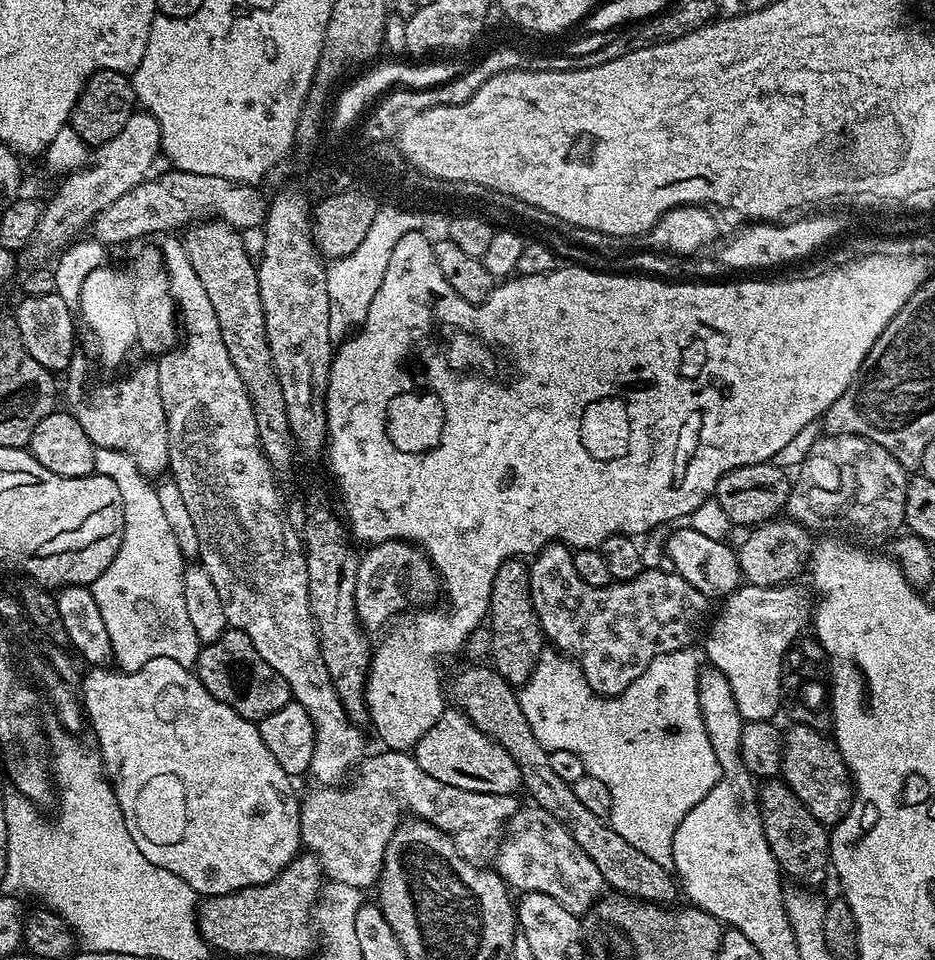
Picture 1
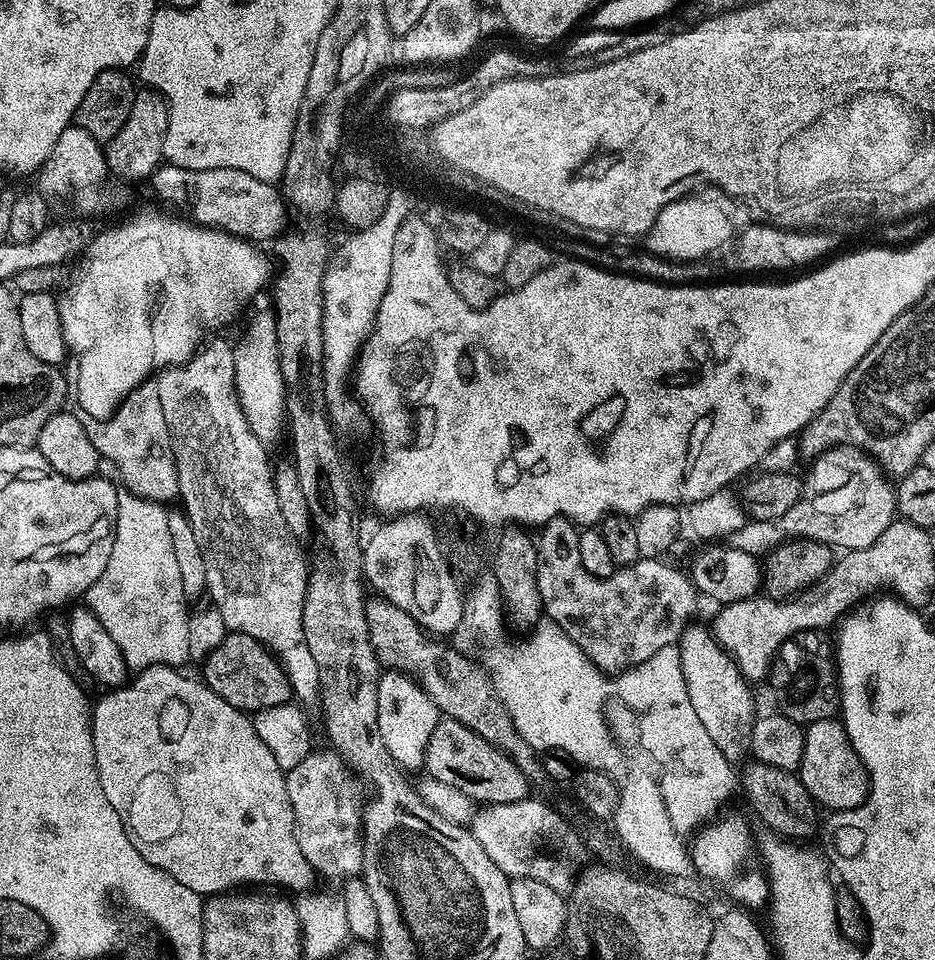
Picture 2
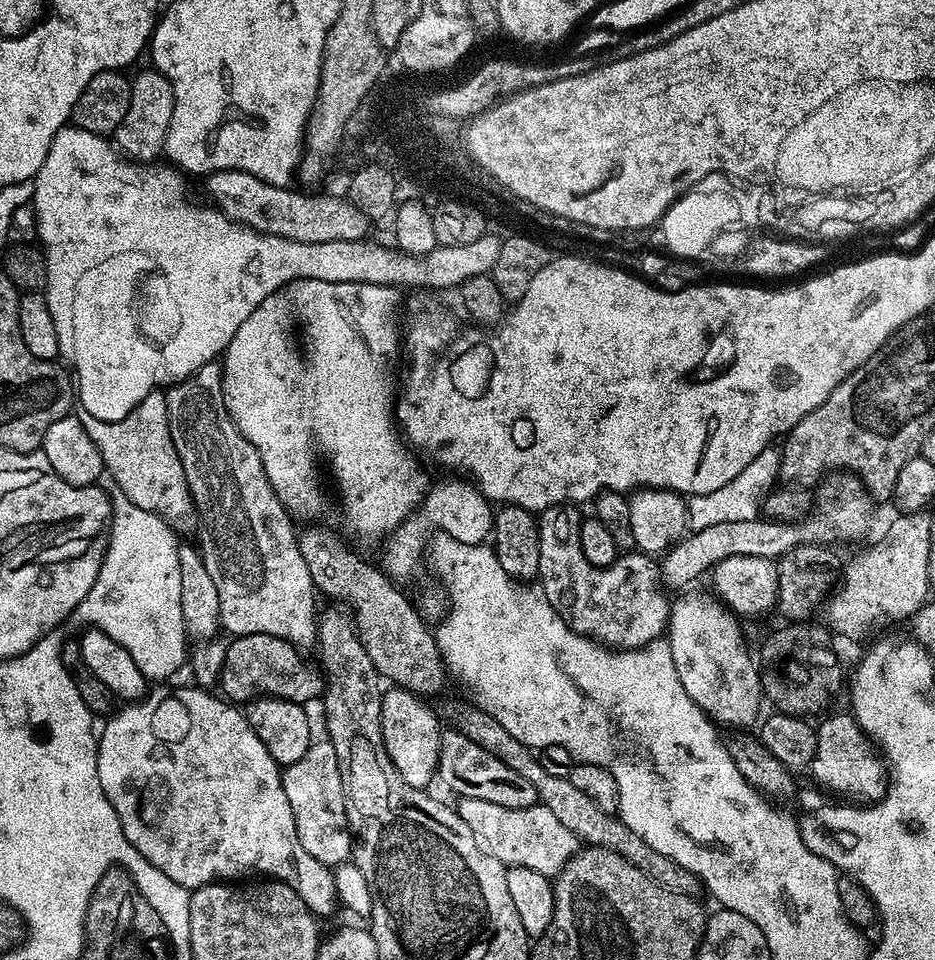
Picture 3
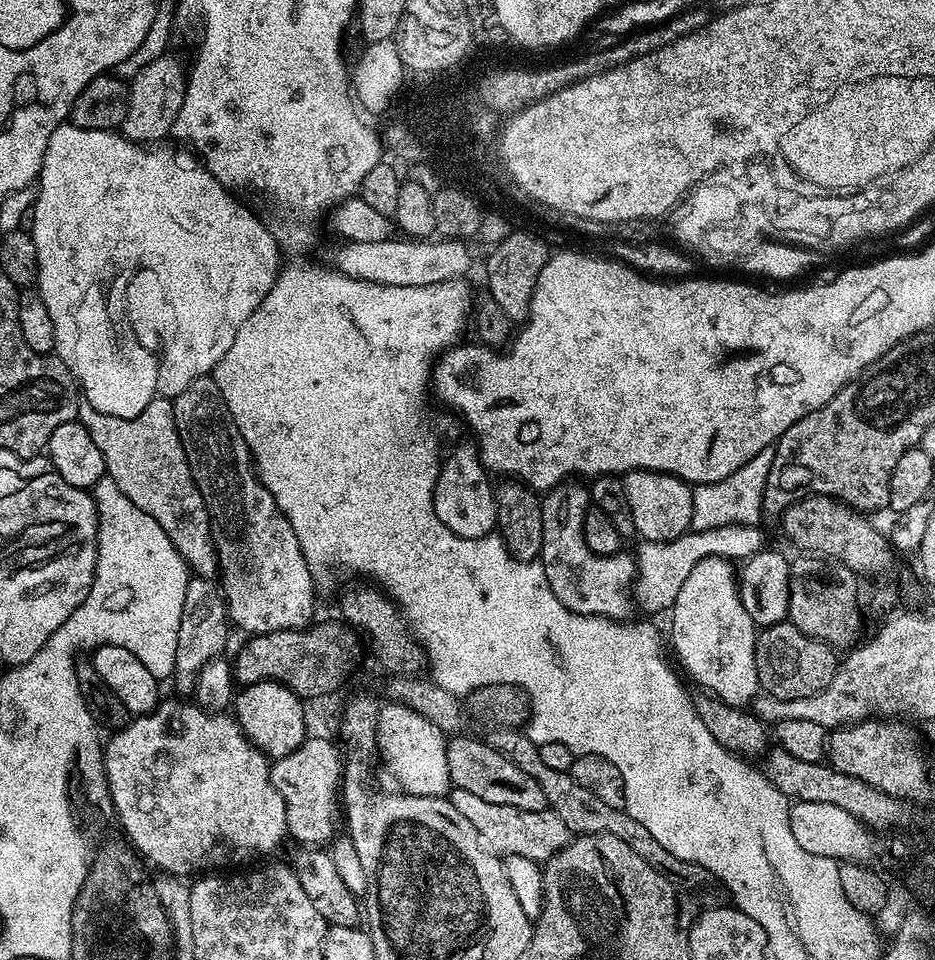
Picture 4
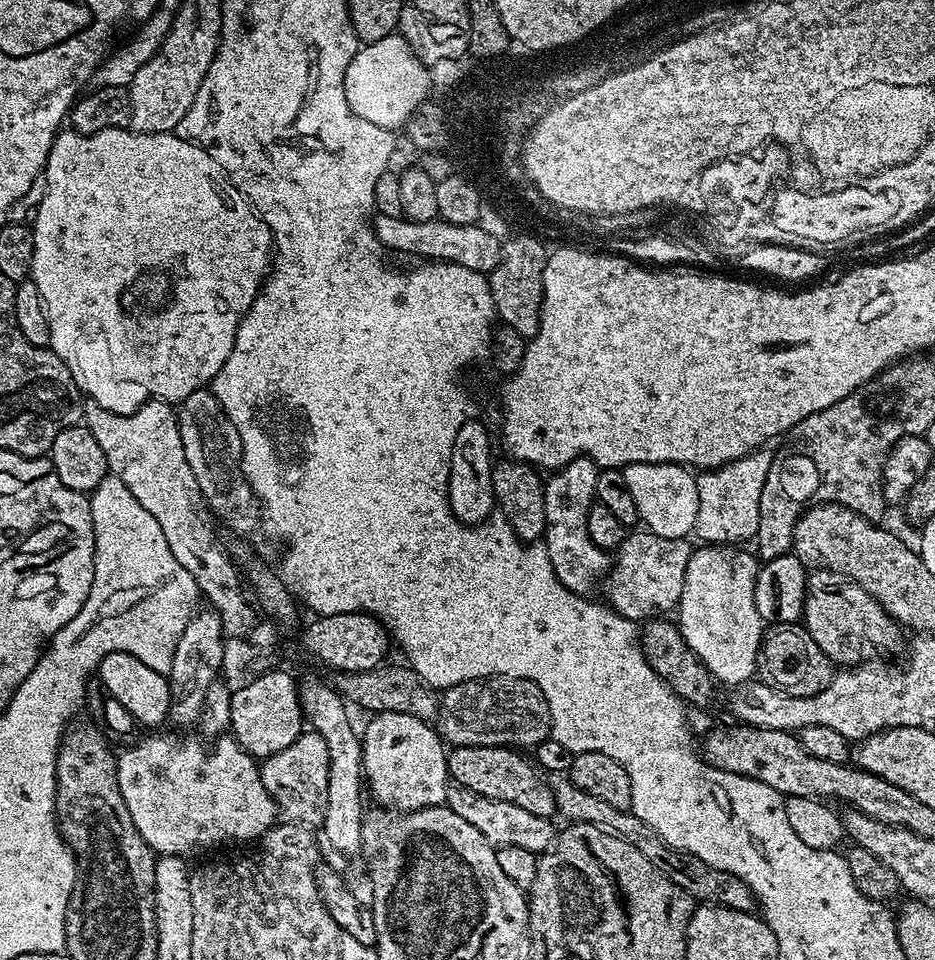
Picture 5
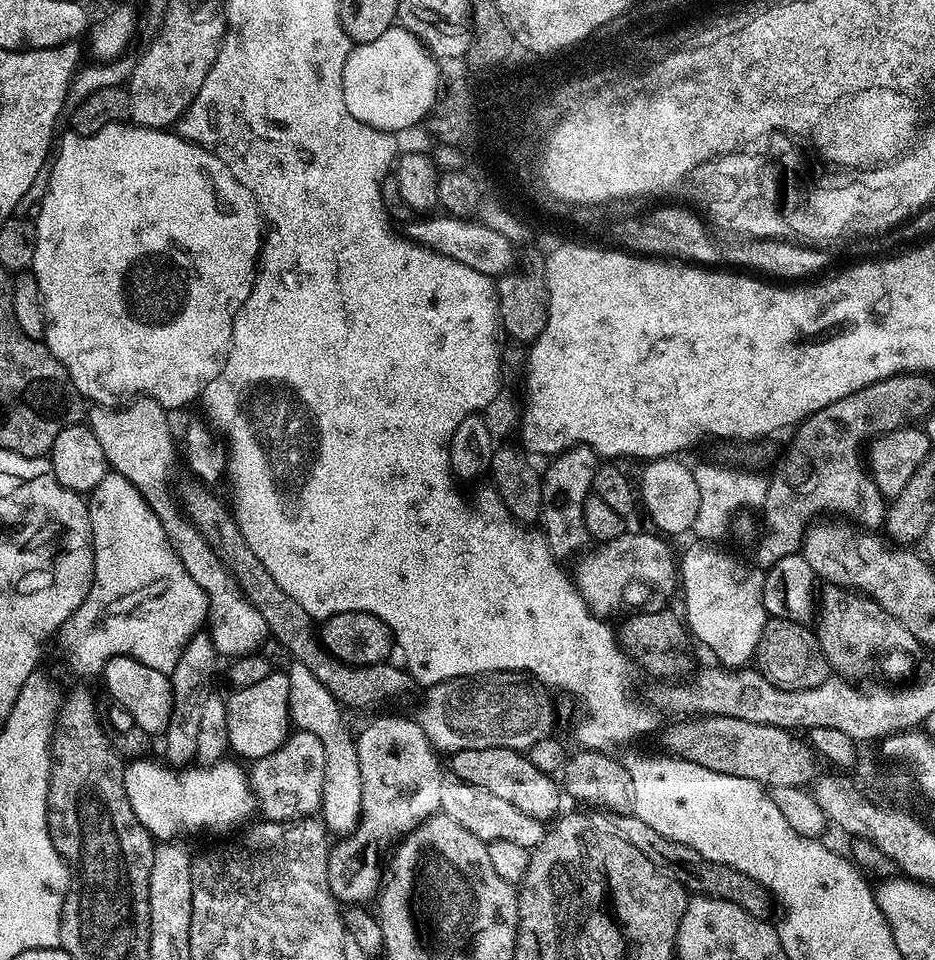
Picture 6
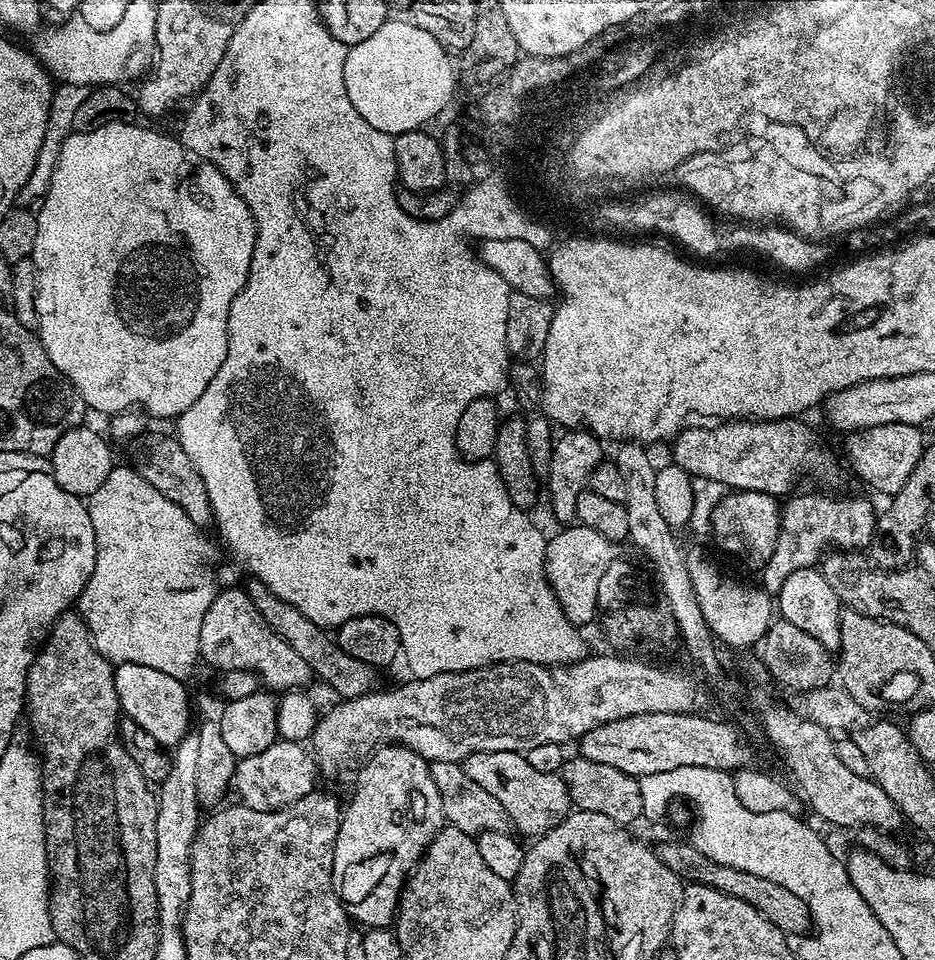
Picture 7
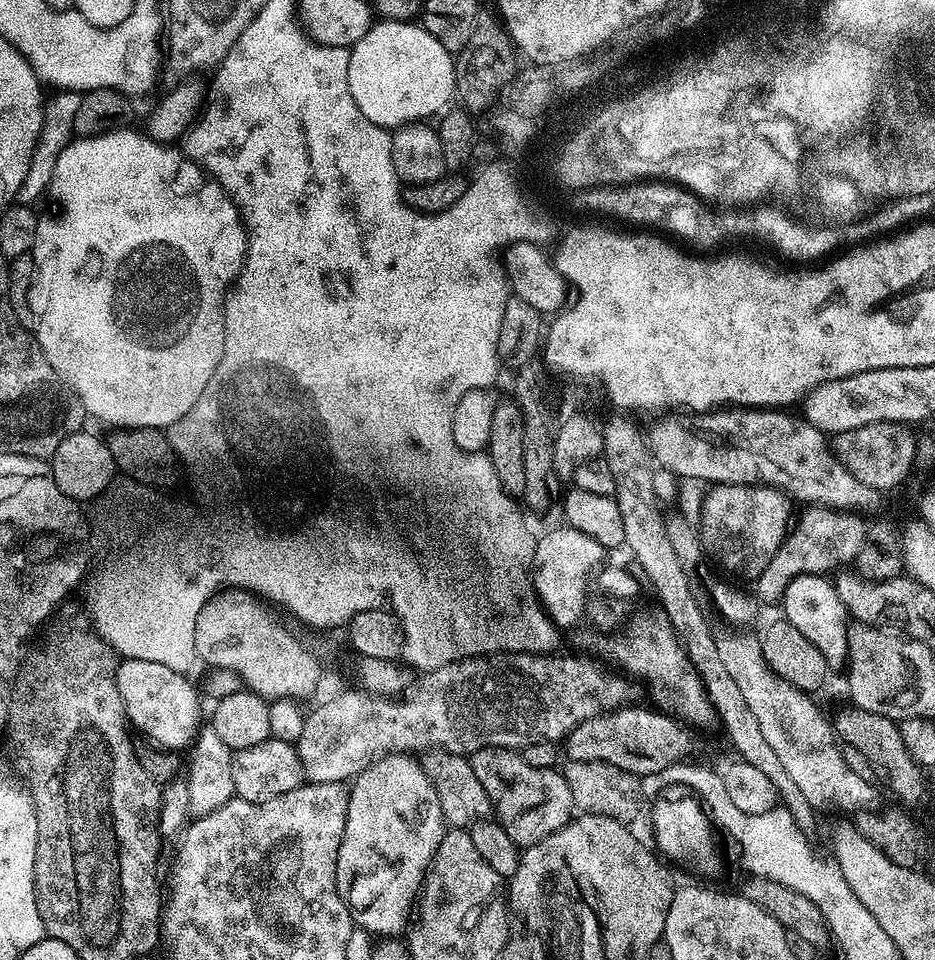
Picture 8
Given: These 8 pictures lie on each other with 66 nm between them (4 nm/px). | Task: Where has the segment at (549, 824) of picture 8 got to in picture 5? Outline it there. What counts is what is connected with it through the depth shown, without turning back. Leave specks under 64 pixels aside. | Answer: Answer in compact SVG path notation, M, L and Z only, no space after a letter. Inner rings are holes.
M453 747L447 753L448 775L461 788L469 788L486 798L514 802L514 806L522 806L522 810L530 810L530 814L551 817L556 812L556 799L549 781L547 779L544 781L545 777L531 763L528 765L520 756L523 755L519 751L509 747Z

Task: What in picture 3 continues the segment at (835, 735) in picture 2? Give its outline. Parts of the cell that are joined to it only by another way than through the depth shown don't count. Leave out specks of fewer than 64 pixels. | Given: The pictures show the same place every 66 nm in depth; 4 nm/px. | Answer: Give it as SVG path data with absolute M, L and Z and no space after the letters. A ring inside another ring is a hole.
M825 715L821 724L815 725L816 749L810 773L824 788L849 796L852 802L875 802L884 799L886 791L886 765L871 740L858 726L855 716Z

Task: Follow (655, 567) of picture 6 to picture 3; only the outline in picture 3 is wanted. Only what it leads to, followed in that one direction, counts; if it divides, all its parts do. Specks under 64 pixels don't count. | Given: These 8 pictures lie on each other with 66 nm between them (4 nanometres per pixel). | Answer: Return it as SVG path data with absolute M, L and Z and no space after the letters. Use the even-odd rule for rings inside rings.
M833 470L820 481L814 492L814 507L806 516L791 522L781 522L771 518L757 518L750 521L725 522L718 526L707 527L698 530L683 538L676 540L674 545L663 553L659 561L660 578L663 587L668 590L672 588L684 588L687 584L692 584L700 575L707 573L713 565L722 558L738 558L739 556L753 556L754 558L766 558L776 560L785 556L790 550L794 550L803 544L823 544L825 546L837 546L844 544L847 540L860 540L868 532L868 527L872 524L872 507L874 501L872 495L864 488L864 483L859 476L851 470Z

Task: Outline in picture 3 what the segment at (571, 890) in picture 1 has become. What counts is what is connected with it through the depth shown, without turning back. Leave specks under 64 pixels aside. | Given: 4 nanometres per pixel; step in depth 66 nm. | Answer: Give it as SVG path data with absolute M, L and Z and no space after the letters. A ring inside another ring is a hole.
M463 798L459 803L455 805L455 810L462 822L470 826L474 842L478 842L490 858L498 858L498 862L508 868L526 866L538 870L538 874L554 878L578 850L576 836L570 834L570 830L558 822L557 816L539 802L525 808L497 806L494 802L482 802L482 798Z

